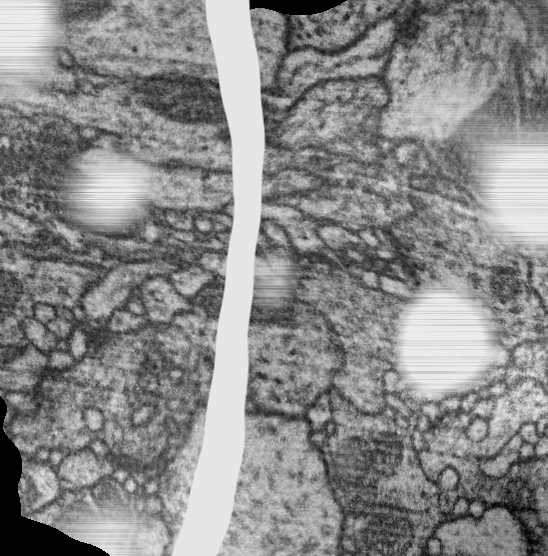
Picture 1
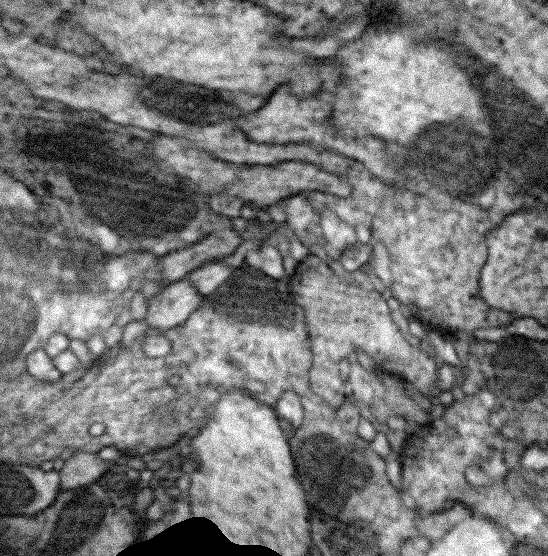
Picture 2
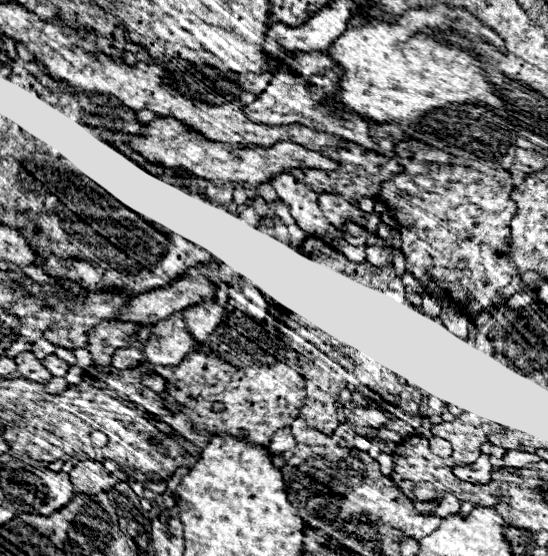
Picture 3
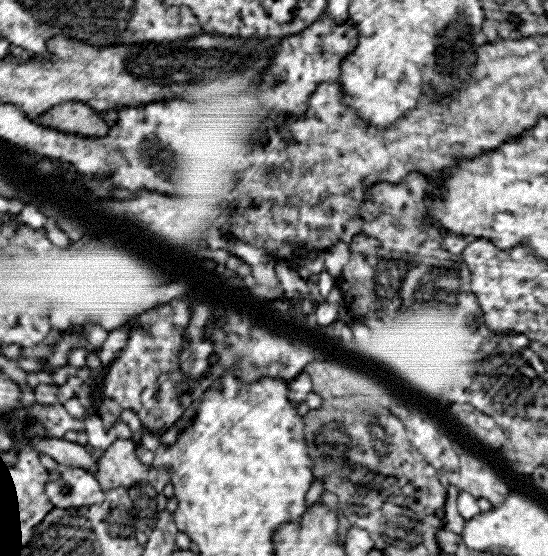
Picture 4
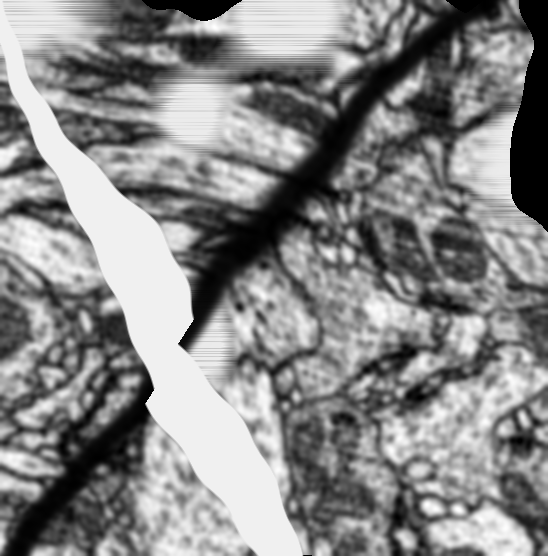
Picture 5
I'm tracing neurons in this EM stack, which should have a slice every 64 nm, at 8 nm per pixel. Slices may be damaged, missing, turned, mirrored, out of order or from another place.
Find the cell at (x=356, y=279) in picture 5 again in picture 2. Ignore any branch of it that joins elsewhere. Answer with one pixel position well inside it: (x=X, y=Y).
(x=361, y=317)

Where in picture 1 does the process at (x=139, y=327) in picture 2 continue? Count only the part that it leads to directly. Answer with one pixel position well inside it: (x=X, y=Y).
(x=124, y=320)

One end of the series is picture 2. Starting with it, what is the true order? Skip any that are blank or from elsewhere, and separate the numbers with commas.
2, 3, 1, 5, 4

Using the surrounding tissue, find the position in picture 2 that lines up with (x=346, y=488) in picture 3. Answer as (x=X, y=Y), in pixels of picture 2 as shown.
(x=349, y=488)

